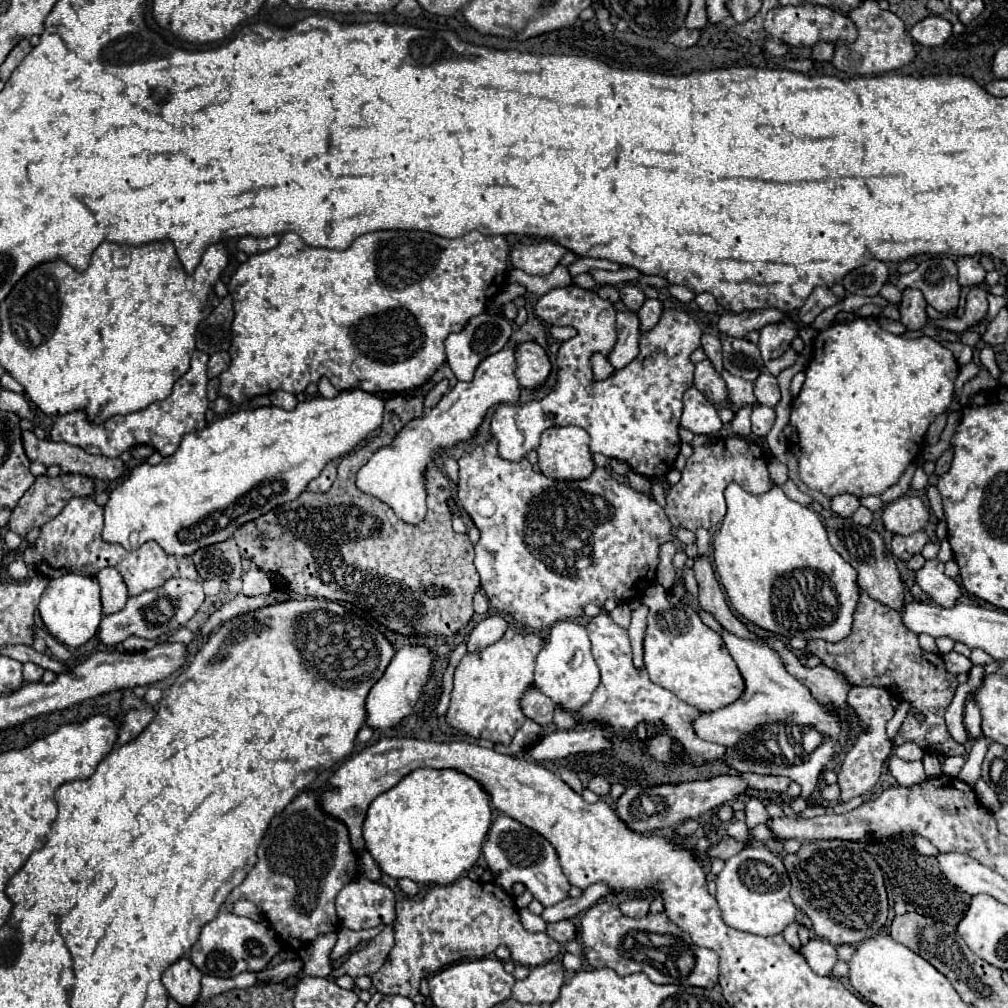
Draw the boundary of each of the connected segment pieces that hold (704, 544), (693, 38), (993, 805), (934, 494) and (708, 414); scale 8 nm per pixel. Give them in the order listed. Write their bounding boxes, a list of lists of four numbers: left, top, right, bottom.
[[695,528,711,556],[667,28,699,48],[975,778,999,810],[927,486,943,522],[681,386,723,434]]

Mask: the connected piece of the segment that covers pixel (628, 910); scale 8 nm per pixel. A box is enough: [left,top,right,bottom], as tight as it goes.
[619,898,649,918]

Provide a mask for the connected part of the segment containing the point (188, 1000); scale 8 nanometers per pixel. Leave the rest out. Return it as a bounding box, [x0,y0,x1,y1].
[163,956,201,1006]

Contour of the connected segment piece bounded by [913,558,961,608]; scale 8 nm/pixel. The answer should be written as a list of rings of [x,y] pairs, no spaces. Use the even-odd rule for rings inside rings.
[[[937,558],[927,560],[925,566],[915,570],[913,574],[915,574],[915,582],[935,604],[945,606],[945,608],[955,606],[957,598],[961,596],[961,590],[955,580],[945,576],[943,562],[939,562]]]

